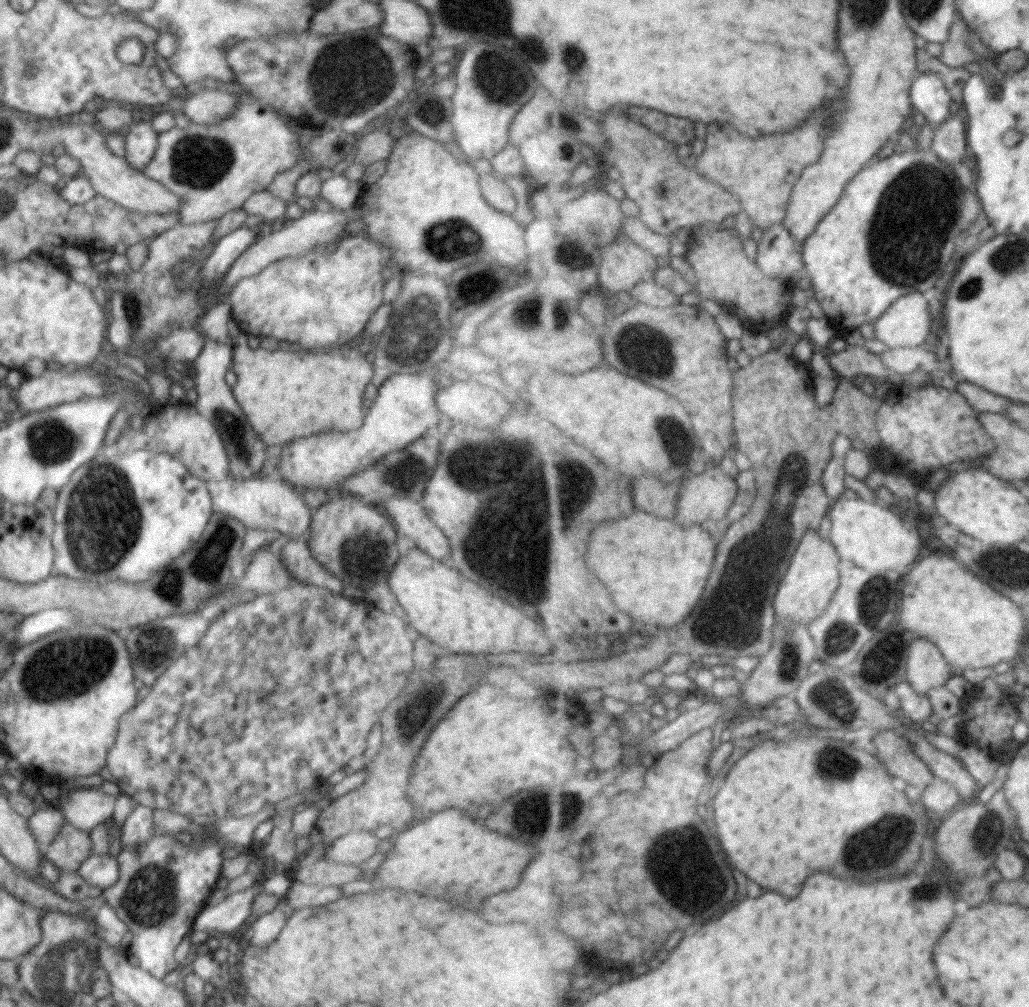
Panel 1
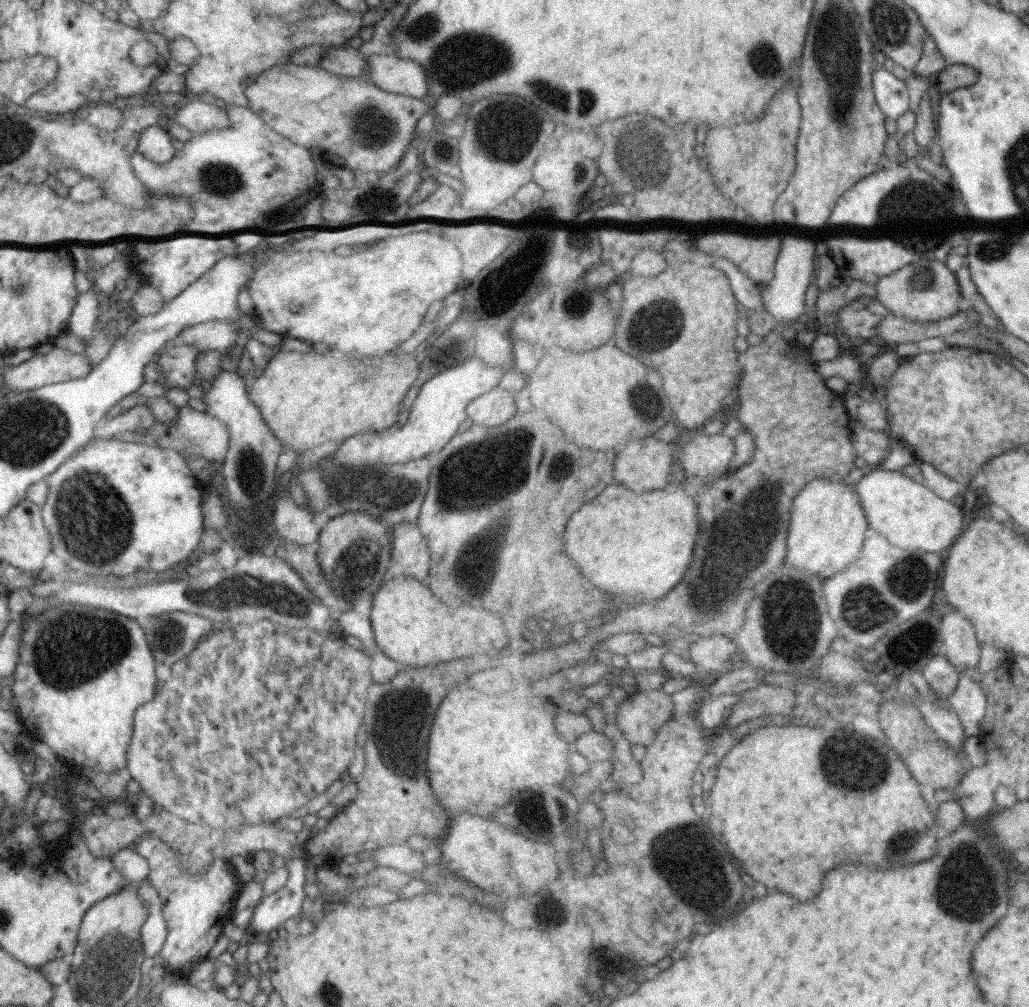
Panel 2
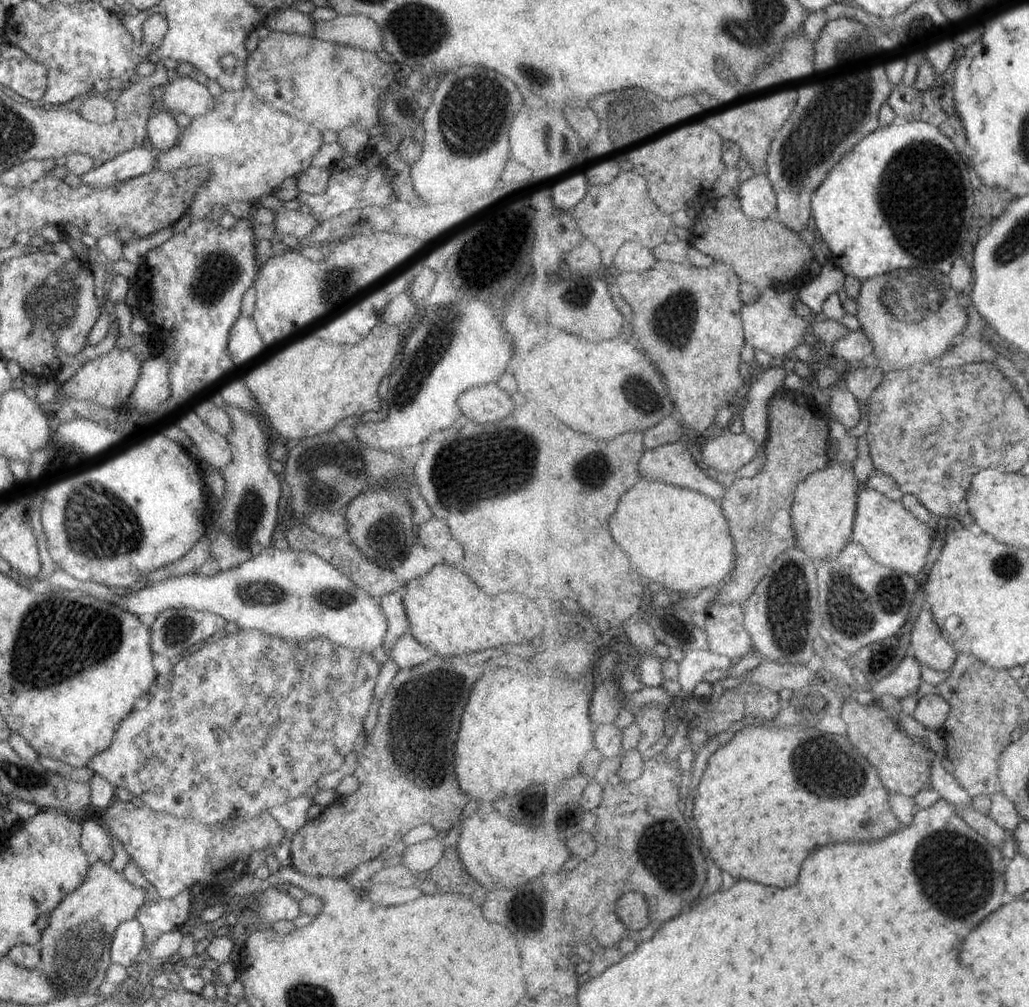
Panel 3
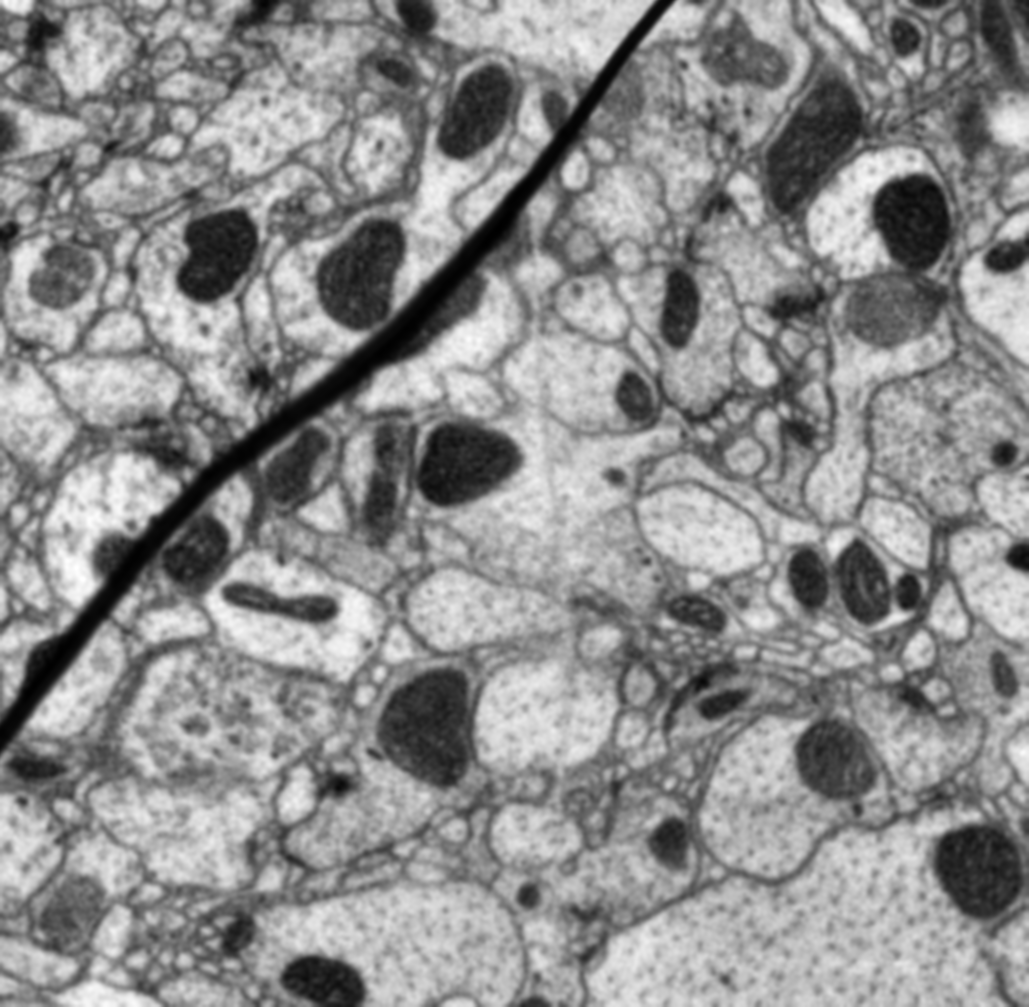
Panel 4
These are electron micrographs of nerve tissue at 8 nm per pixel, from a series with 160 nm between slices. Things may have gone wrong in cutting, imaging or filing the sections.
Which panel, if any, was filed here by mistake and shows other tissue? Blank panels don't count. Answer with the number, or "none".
none

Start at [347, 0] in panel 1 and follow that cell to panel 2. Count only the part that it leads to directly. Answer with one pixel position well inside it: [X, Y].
[347, 62]

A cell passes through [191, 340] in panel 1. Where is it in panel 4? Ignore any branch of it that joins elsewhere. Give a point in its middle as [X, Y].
[263, 336]

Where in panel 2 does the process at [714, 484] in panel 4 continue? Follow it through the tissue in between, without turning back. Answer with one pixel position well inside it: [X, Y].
[645, 464]

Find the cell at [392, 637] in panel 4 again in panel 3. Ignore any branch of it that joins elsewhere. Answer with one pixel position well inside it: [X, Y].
[406, 653]

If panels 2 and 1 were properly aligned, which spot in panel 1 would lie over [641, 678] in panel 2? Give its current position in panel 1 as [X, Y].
[672, 692]

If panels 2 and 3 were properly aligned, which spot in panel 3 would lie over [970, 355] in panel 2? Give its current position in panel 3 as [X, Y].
[954, 372]

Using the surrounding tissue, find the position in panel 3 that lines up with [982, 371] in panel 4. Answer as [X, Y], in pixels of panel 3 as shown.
[1001, 361]

